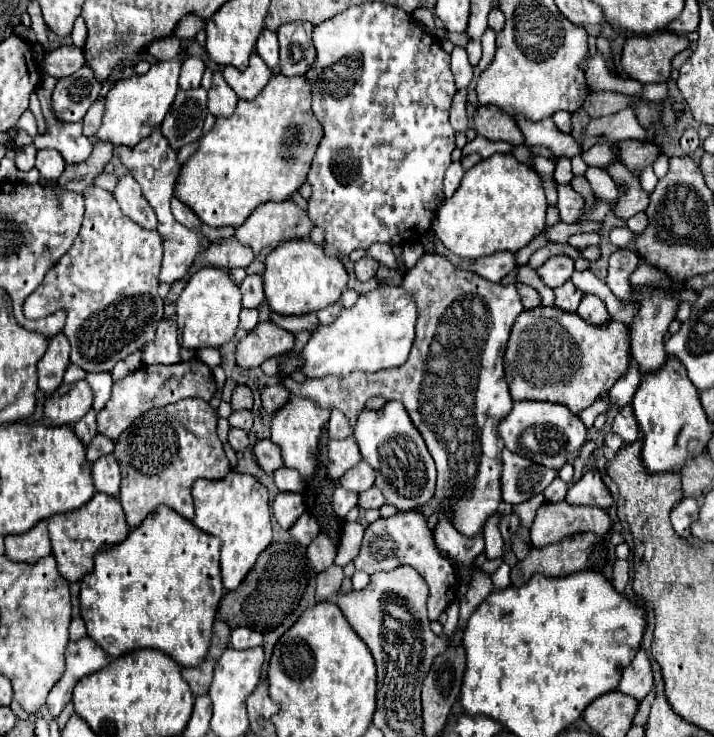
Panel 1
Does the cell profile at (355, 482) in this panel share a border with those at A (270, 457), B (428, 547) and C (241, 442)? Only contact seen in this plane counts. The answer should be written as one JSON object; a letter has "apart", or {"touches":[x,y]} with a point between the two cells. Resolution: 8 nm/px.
{"A":"apart","B":"apart","C":"apart"}

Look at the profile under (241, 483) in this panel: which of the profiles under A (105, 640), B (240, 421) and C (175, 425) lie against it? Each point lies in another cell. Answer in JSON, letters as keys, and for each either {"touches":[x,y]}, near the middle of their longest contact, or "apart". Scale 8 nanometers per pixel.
{"A":{"touches":[220,550]},"B":"apart","C":{"touches":[192,487]}}

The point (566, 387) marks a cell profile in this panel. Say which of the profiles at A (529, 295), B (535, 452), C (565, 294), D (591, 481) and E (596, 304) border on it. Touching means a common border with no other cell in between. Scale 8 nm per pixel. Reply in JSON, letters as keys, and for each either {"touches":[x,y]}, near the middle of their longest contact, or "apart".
{"A":{"touches":[532,307]},"B":{"touches":[548,401]},"C":{"touches":[565,311]},"D":"apart","E":{"touches":[592,323]}}

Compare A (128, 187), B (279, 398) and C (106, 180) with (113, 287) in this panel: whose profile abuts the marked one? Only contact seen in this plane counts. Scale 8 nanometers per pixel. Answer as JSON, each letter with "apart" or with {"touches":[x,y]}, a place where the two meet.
{"A":{"touches":[128,217]},"B":"apart","C":{"touches":[103,188]}}

